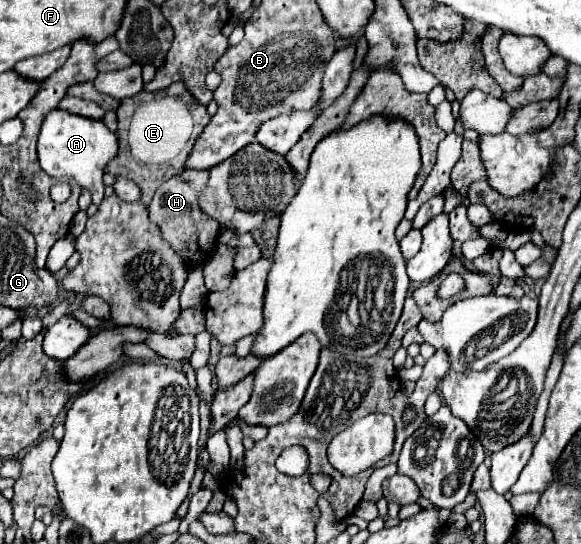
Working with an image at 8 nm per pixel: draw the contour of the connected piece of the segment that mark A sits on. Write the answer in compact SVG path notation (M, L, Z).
M51 110L41 124L37 140L37 158L41 168L53 178L75 180L81 188L87 188L93 196L93 204L99 206L103 200L103 168L117 154L117 136L107 130L101 120L91 120L65 110Z

